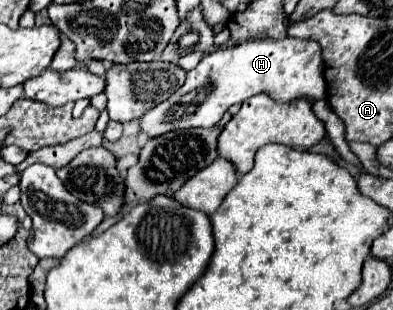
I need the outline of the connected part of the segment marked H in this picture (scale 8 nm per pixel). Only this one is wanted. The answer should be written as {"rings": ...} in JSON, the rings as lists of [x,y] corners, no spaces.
{"rings":[[[292,37],[282,41],[248,39],[238,47],[212,51],[188,73],[186,83],[174,95],[138,119],[140,133],[146,133],[148,139],[154,139],[176,129],[214,127],[230,105],[242,103],[258,93],[266,93],[276,103],[286,103],[302,95],[324,99],[326,81],[320,45],[316,45],[316,41]]]}

